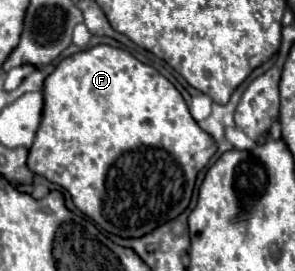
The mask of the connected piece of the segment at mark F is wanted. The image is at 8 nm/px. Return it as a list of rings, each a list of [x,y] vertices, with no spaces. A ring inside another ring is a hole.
[[[97,45],[97,47],[91,47],[87,51],[81,51],[81,53],[75,53],[67,59],[63,59],[55,71],[45,79],[45,89],[43,89],[43,97],[45,97],[45,107],[43,107],[43,119],[41,119],[41,125],[37,129],[37,135],[35,135],[35,141],[29,149],[29,169],[33,173],[39,173],[43,177],[47,177],[49,181],[65,187],[71,197],[73,197],[73,203],[79,211],[83,211],[85,215],[89,215],[95,223],[99,223],[105,231],[109,233],[115,233],[119,237],[141,237],[145,233],[151,233],[155,227],[179,217],[189,201],[191,201],[191,193],[193,193],[193,187],[195,187],[195,179],[197,179],[197,173],[209,163],[209,159],[215,155],[217,147],[215,147],[215,141],[211,139],[209,133],[205,133],[197,121],[191,117],[189,109],[187,109],[187,103],[185,99],[181,97],[181,93],[175,89],[175,85],[165,79],[157,69],[137,61],[131,53],[123,51],[123,49],[117,49],[117,47],[109,47],[109,45]]]

